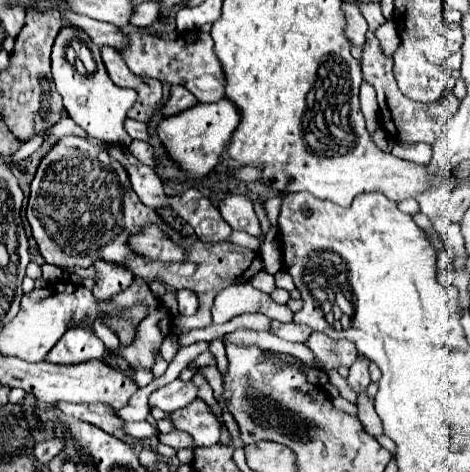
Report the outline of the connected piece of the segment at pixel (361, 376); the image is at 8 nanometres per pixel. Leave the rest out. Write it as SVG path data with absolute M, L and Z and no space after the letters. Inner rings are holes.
M358 357L356 363L350 367L350 377L348 377L348 385L356 391L356 393L364 393L370 385L370 375L368 375L368 361Z

